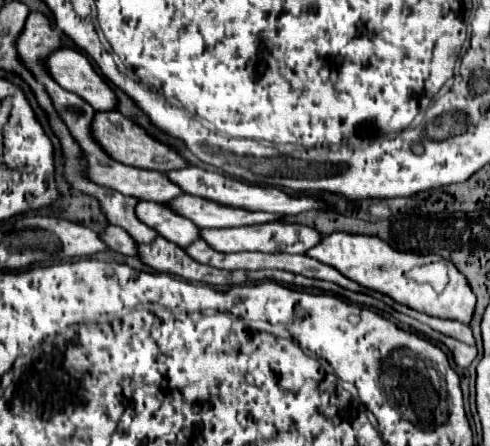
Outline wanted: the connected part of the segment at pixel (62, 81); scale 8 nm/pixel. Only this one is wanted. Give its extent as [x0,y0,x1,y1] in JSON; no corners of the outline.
[48,48,118,110]

